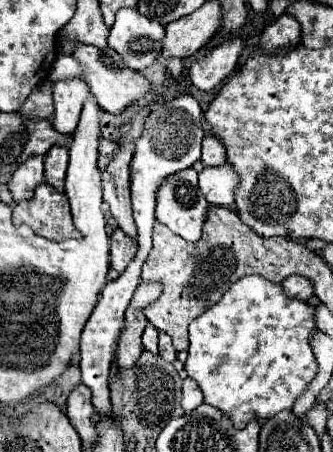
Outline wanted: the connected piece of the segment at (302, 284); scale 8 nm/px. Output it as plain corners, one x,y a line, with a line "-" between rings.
291,275
281,285
283,285
283,291
287,291
287,297
299,297
299,299
307,301
313,295
311,283
301,275

